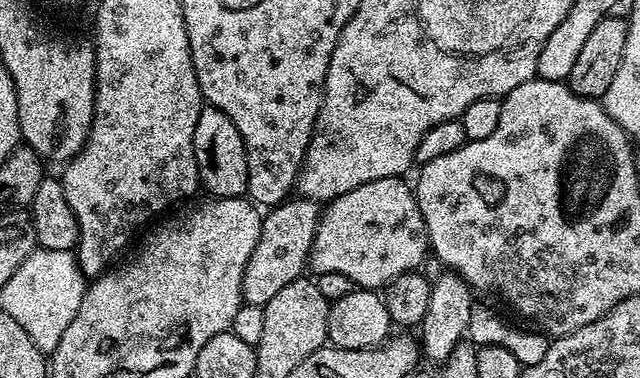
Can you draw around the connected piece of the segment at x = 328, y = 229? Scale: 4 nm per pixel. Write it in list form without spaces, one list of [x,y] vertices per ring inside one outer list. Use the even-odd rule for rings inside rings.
[[[398,177],[374,179],[374,183],[362,183],[362,187],[354,187],[354,191],[346,191],[346,195],[327,202],[319,214],[316,238],[312,245],[310,269],[313,269],[313,274],[346,275],[353,286],[380,291],[403,273],[419,270],[424,256],[429,256],[430,253],[428,232],[413,186],[406,182],[407,180]]]

